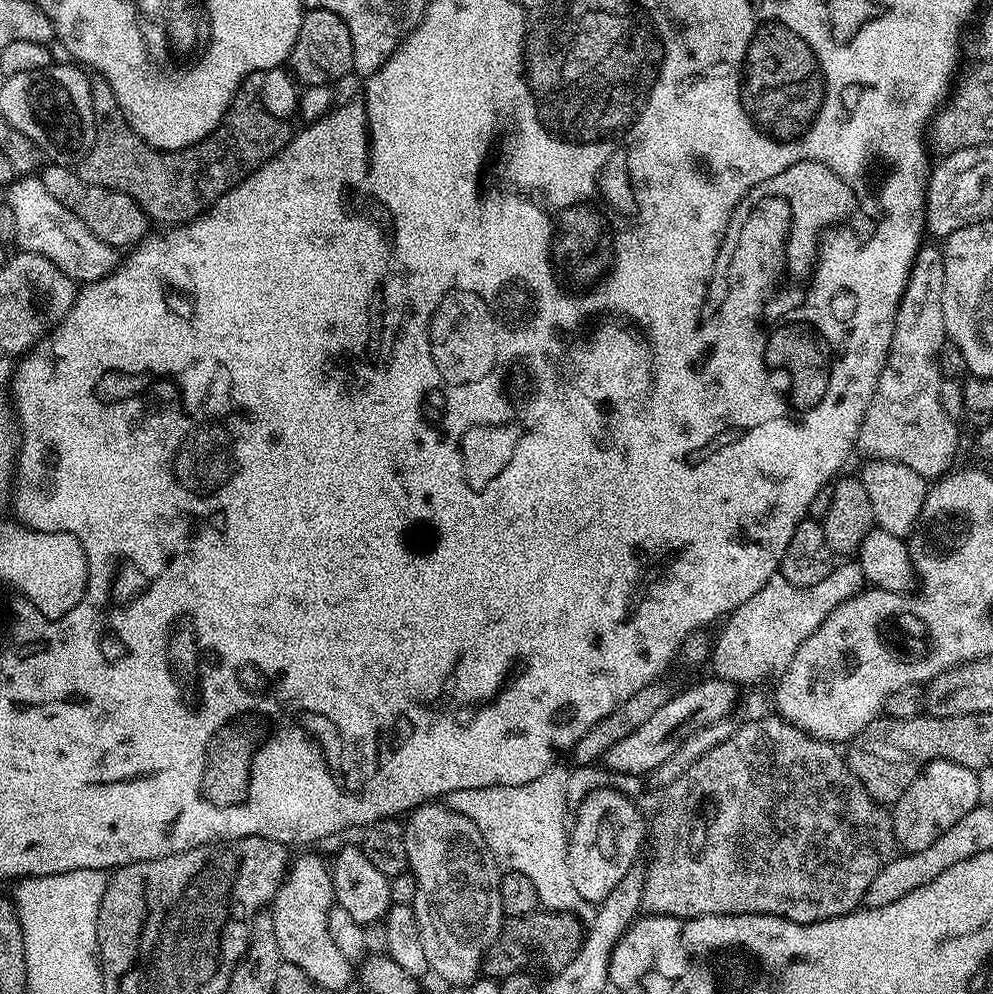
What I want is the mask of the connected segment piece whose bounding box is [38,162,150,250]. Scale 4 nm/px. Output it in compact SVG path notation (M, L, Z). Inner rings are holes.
M51 162L45 165L45 168L41 167L38 172L42 186L46 186L46 191L58 198L58 202L62 202L62 206L66 206L70 214L78 217L86 226L86 230L90 230L90 234L94 234L102 242L111 244L116 250L134 246L149 235L150 221L131 198L121 192L106 190L102 186L85 184L71 167Z

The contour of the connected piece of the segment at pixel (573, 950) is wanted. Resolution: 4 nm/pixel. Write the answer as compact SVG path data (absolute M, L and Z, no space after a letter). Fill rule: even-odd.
M537 910L509 919L486 956L486 968L499 974L517 970L543 970L550 960L573 960L586 935L568 910Z

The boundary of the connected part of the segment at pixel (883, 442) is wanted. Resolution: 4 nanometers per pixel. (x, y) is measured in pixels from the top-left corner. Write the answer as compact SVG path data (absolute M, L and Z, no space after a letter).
M923 247L916 255L916 262L912 265L912 274L908 278L908 285L904 288L904 296L900 299L900 308L896 311L896 325L894 326L894 334L890 342L890 350L888 351L888 365L882 370L882 374L878 378L878 386L874 390L874 398L870 398L870 406L866 410L866 414L862 418L862 426L860 433L856 439L856 448L864 451L869 461L887 462L889 464L901 464L910 470L914 470L918 475L925 478L939 478L953 467L952 455L956 452L956 428L948 421L946 413L940 409L940 380L942 381L941 371L938 369L938 355L940 347L946 342L944 335L944 323L942 322L942 312L940 310L940 294L942 282L944 281L944 254L939 247L928 248Z

